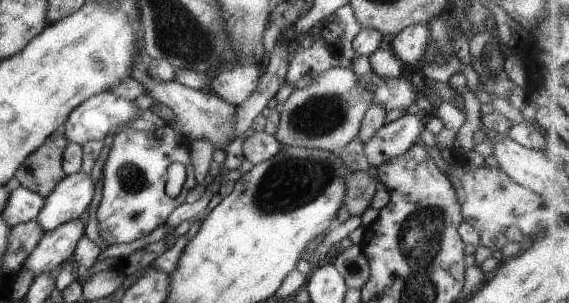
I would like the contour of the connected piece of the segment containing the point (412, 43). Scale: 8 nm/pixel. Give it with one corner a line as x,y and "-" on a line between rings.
414,24
388,39
387,44
403,64
416,65
425,56
430,34
430,28
426,24

